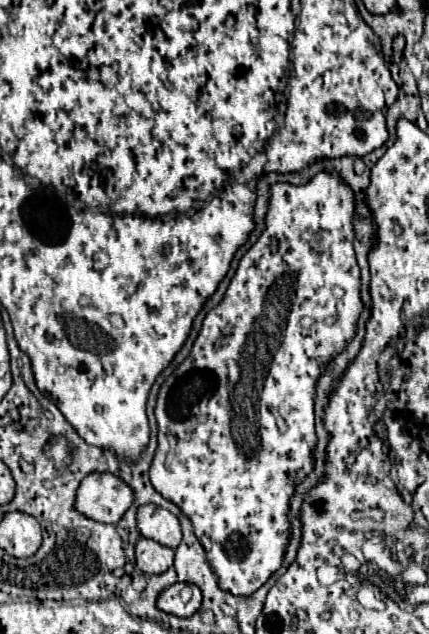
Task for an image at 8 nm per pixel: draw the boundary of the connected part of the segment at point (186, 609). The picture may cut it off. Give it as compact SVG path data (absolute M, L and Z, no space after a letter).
M184 582L172 584L158 598L160 610L180 618L190 618L192 614L196 614L200 610L200 604L202 604L200 588L194 584L184 584Z

